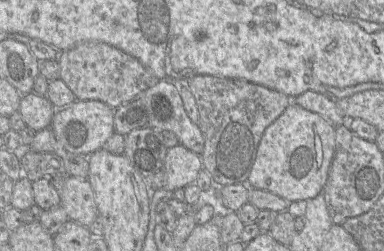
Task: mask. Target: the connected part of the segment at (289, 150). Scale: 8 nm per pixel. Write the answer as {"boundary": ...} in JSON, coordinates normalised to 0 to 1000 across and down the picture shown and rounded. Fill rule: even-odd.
{"boundary":[[[758,410],[688,522],[646,737],[703,761],[755,805],[831,777],[852,721],[872,610],[872,506],[836,458]]]}

